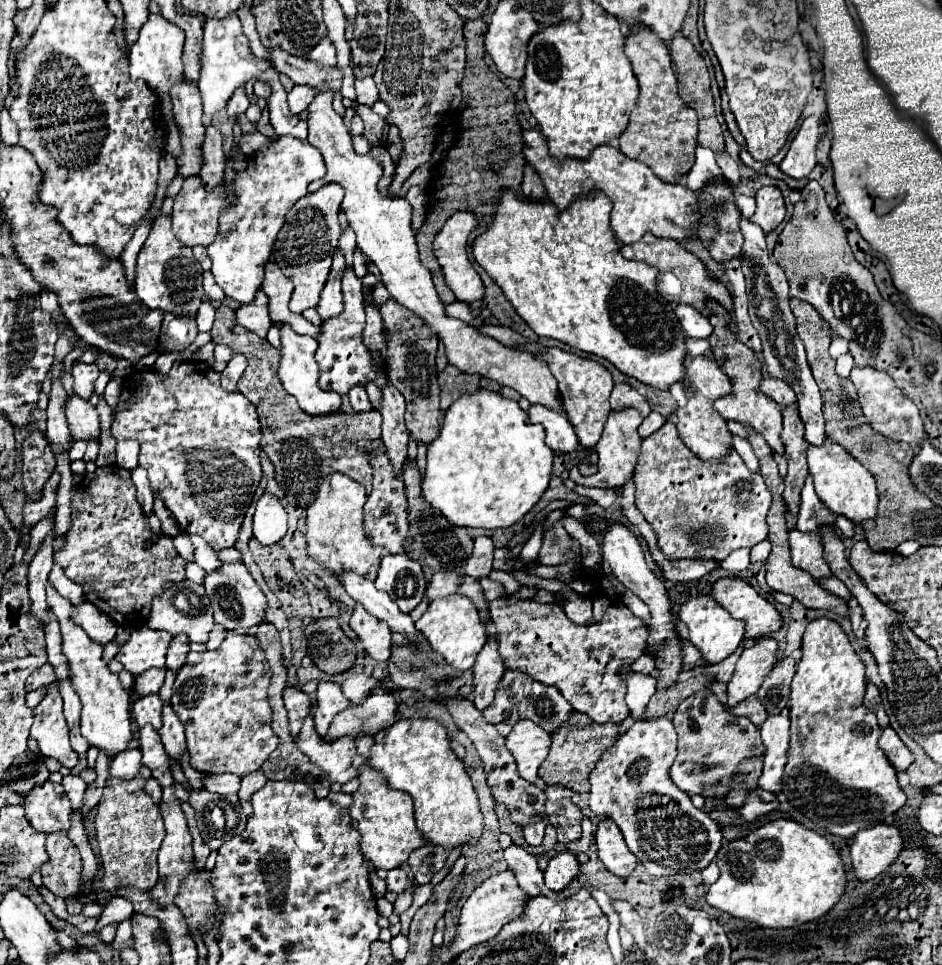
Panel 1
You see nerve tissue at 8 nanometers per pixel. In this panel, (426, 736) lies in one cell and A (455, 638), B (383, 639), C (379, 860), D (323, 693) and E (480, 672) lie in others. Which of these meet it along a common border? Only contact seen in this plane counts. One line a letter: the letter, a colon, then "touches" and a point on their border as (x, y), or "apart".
A: apart
B: apart
C: touches (407, 793)
D: apart
E: apart

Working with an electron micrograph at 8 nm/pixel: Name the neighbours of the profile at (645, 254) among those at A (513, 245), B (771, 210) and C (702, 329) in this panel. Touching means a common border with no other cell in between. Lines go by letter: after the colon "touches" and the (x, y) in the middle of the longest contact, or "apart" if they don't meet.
A: touches (650, 266)
B: apart
C: touches (692, 306)

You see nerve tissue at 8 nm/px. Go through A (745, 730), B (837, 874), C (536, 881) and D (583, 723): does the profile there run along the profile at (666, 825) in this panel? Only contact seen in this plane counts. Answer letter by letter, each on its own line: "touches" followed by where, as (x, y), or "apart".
A: touches (674, 759)
B: touches (718, 849)
C: apart
D: touches (598, 761)

